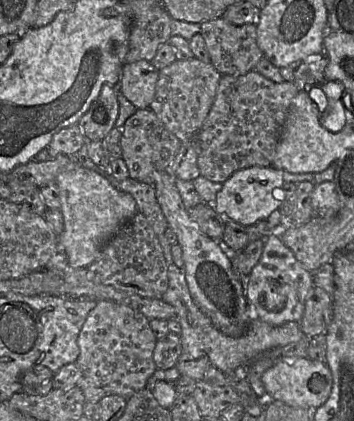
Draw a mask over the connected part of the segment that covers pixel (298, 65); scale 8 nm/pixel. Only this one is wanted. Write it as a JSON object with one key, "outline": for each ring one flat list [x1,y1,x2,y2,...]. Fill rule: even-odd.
{"outline":[[324,53,307,56,304,60,294,62,289,67,293,69,293,83,298,91,309,91,310,88,319,88,325,82,324,70,328,59]]}

